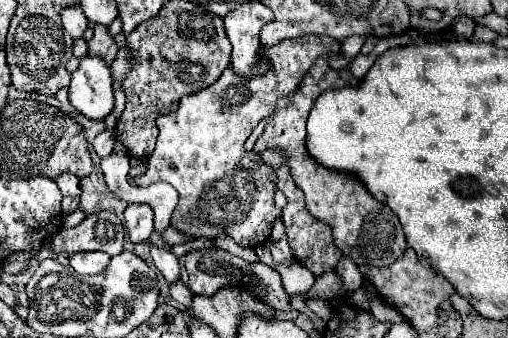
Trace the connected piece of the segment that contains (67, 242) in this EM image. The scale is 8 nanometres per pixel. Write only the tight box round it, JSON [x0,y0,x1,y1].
[48,212,124,256]

